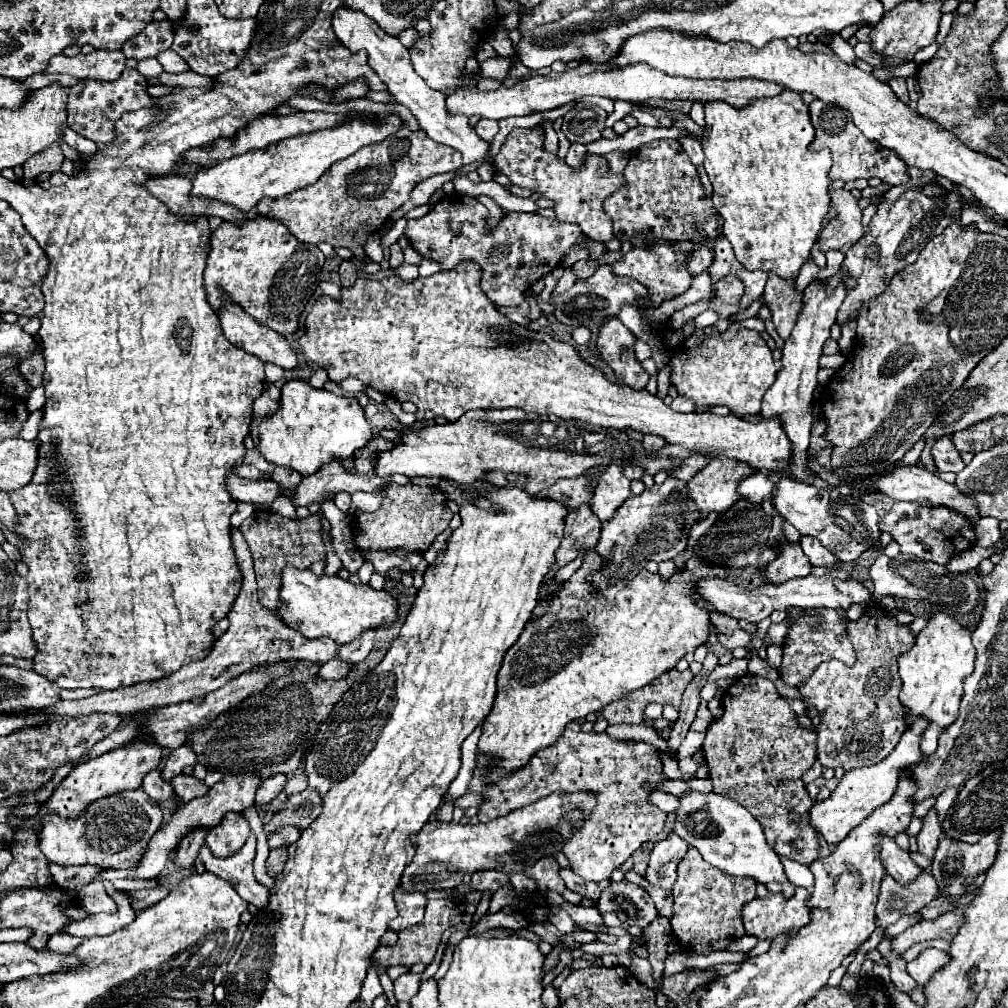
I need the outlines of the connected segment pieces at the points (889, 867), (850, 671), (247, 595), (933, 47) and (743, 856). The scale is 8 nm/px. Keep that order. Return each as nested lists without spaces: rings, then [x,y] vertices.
[[[877,834],[877,838],[881,838],[881,844],[879,844],[881,862],[889,876],[893,876],[901,884],[907,884],[921,874],[921,868],[909,858],[909,854],[905,850],[901,850],[895,844],[893,838],[885,838],[883,834]]]
[[[869,604],[857,622],[851,622],[845,610],[837,612],[841,620],[845,620],[847,636],[857,652],[857,662],[853,666],[845,666],[837,660],[823,662],[797,686],[797,690],[801,692],[801,700],[809,708],[817,708],[821,718],[817,726],[817,760],[825,768],[841,766],[843,770],[853,770],[881,762],[905,732],[905,706],[901,706],[899,700],[901,680],[897,674],[897,656],[913,648],[915,634],[909,624],[899,624],[895,616],[889,616],[877,604]]]
[[[231,528],[231,540],[237,556],[237,566],[241,568],[241,590],[237,594],[237,602],[233,602],[233,610],[227,614],[229,618],[229,630],[217,638],[213,644],[215,648],[205,656],[203,660],[191,662],[183,666],[181,670],[173,672],[171,676],[165,676],[161,680],[145,682],[145,684],[135,684],[129,688],[117,688],[113,692],[99,692],[97,696],[85,698],[85,700],[75,700],[75,702],[59,702],[57,706],[47,708],[45,712],[53,714],[65,714],[65,716],[77,716],[77,714],[91,714],[91,712],[109,712],[109,714],[135,714],[141,710],[151,710],[151,708],[161,708],[169,704],[179,704],[185,700],[193,698],[203,698],[209,692],[221,688],[225,682],[231,678],[251,670],[253,666],[263,666],[269,662],[277,660],[313,660],[313,662],[329,662],[337,650],[339,644],[335,644],[329,638],[317,638],[309,640],[303,634],[297,634],[297,630],[289,630],[281,620],[273,616],[271,610],[263,608],[257,600],[257,584],[255,584],[255,572],[253,572],[253,560],[251,552],[247,548],[247,542],[241,534],[239,528]]]
[[[934,42],[929,47],[925,47],[923,49],[920,49],[914,57],[914,63],[916,65],[923,64],[924,62],[930,60],[937,52],[939,48],[939,44],[937,42]]]
[[[685,792],[679,796],[679,808],[675,810],[675,814],[675,832],[689,846],[697,848],[711,866],[733,876],[751,876],[757,882],[765,884],[767,890],[785,894],[785,898],[793,894],[795,886],[787,880],[777,852],[767,844],[759,822],[743,806],[715,792]]]

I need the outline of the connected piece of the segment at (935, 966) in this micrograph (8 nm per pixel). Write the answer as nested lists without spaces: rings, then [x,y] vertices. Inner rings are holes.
[[[925,948],[915,960],[907,962],[907,972],[917,984],[929,984],[929,978],[949,962],[949,952],[937,950],[937,948]]]

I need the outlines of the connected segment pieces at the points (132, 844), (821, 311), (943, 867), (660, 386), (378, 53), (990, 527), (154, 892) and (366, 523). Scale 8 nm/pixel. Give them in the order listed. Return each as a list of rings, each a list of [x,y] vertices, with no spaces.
[[[141,788],[123,790],[111,798],[99,798],[85,808],[81,818],[57,818],[49,814],[41,822],[39,848],[55,864],[97,864],[105,868],[129,868],[145,852],[149,838],[161,828],[161,808]]]
[[[809,284],[803,294],[805,294],[803,310],[797,318],[797,324],[795,324],[791,336],[785,340],[785,346],[783,346],[783,370],[777,372],[775,384],[765,394],[761,414],[765,418],[781,416],[783,428],[785,428],[789,440],[793,442],[793,472],[789,476],[793,476],[795,480],[813,484],[813,474],[805,464],[805,456],[807,456],[807,448],[809,448],[809,430],[813,424],[811,402],[813,402],[813,390],[817,386],[815,374],[819,370],[821,348],[823,348],[825,340],[829,338],[829,330],[835,324],[837,310],[839,310],[841,302],[845,300],[845,286],[837,286],[835,294],[827,296],[823,290],[823,284],[821,286]]]
[[[993,830],[985,836],[981,836],[981,840],[977,844],[967,844],[967,842],[957,842],[953,838],[943,838],[939,842],[937,854],[933,858],[931,864],[931,874],[937,878],[937,884],[941,888],[941,896],[961,896],[965,892],[965,886],[973,882],[973,878],[979,872],[989,870],[989,866],[993,864],[995,856],[997,856],[997,838],[1001,836],[999,830]]]
[[[667,365],[663,369],[661,369],[658,375],[657,375],[657,396],[660,398],[664,398],[666,395],[668,395],[668,390],[671,385],[670,383],[670,374],[671,369]]]
[[[341,6],[341,10],[335,10],[333,14],[333,32],[337,40],[349,50],[349,52],[367,52],[367,62],[375,70],[375,74],[389,86],[389,92],[395,96],[395,100],[411,110],[411,114],[419,120],[419,126],[427,132],[427,136],[435,142],[447,144],[463,154],[463,162],[483,162],[487,158],[489,144],[483,142],[475,130],[469,126],[469,118],[465,116],[449,116],[445,108],[445,94],[429,88],[425,80],[413,70],[409,64],[409,54],[405,46],[385,30],[377,28],[377,22],[369,18],[367,14],[359,10],[349,10],[347,6]]]
[[[981,518],[975,524],[975,534],[977,534],[979,546],[993,546],[997,542],[997,538],[1001,538],[999,520],[997,518]]]
[[[164,886],[155,889],[142,889],[136,892],[132,892],[131,900],[132,908],[135,910],[141,910],[141,908],[147,908],[147,906],[153,906],[157,904],[160,900],[165,898],[169,893],[169,889]]]
[[[391,484],[387,490],[387,496],[381,502],[381,508],[373,514],[357,514],[351,528],[353,528],[353,542],[359,550],[391,550],[391,548],[407,548],[425,552],[437,534],[441,534],[449,520],[451,510],[447,508],[445,496],[441,492],[431,492],[429,488],[421,488],[415,484],[397,486]]]

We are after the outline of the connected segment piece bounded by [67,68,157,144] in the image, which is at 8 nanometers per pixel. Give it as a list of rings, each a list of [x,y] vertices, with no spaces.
[[[125,68],[125,74],[121,74],[121,78],[113,80],[113,82],[81,80],[79,84],[69,88],[67,124],[77,134],[81,134],[89,140],[97,140],[97,144],[109,144],[115,138],[115,134],[113,134],[115,122],[125,112],[133,112],[133,110],[141,110],[141,108],[153,108],[157,104],[157,98],[147,94],[147,86],[149,86],[147,80],[135,68]]]

